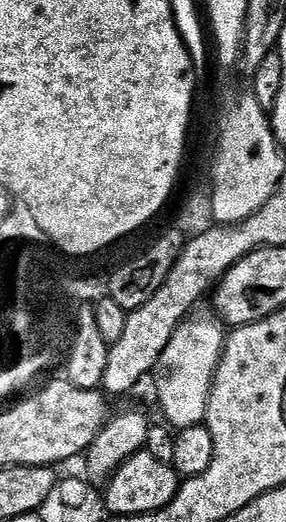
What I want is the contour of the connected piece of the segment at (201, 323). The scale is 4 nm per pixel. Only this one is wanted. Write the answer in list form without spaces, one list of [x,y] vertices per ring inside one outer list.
[[[196,317],[180,323],[154,371],[156,398],[160,401],[161,412],[168,417],[165,418],[167,425],[173,428],[198,426],[205,421],[212,381],[220,363],[220,354],[224,351],[225,327],[212,318]]]

